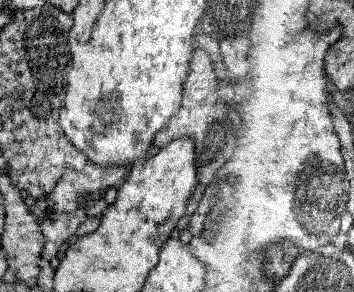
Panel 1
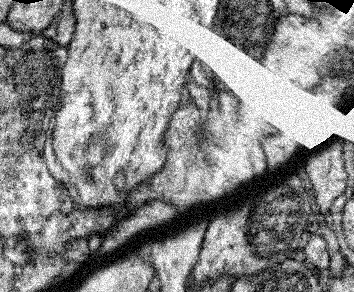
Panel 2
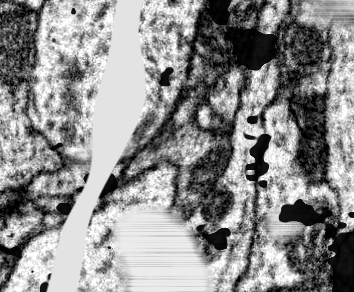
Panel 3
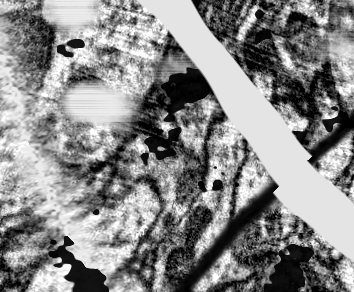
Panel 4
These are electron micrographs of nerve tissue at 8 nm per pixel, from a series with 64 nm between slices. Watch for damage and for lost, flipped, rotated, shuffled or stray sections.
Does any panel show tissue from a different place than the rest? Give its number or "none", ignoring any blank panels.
none

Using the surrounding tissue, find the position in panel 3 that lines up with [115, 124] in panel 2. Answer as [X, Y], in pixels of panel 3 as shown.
[86, 91]

